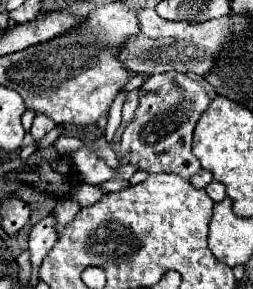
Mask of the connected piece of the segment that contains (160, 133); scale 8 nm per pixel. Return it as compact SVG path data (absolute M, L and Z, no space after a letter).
M165 72L145 80L139 96L135 118L127 124L121 138L121 156L145 172L173 172L191 178L201 170L197 156L191 152L193 128L209 106L203 86L185 74Z

